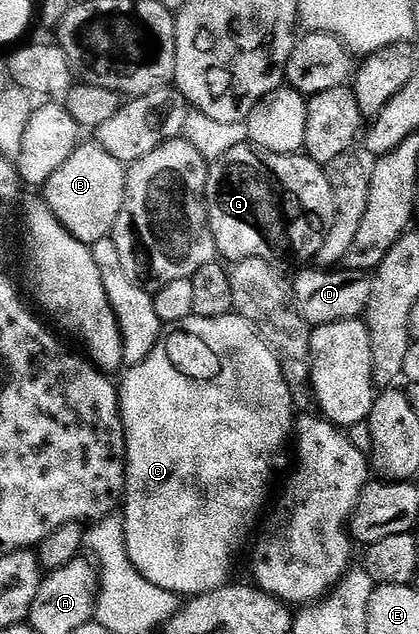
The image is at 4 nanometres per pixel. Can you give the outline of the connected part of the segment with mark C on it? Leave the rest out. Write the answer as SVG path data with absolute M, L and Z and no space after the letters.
M238 313L225 314L219 318L199 318L191 316L173 323L158 339L158 343L154 346L154 351L150 353L142 362L135 362L125 371L126 379L120 382L120 397L122 399L122 423L126 429L126 496L124 499L124 510L126 506L126 514L124 513L124 521L126 524L126 550L130 553L130 558L134 562L134 566L144 575L148 581L156 584L179 596L197 596L199 594L207 594L213 590L219 590L221 586L227 585L231 581L230 573L234 570L234 561L238 558L238 553L242 550L242 545L246 542L246 537L250 534L250 529L254 526L254 521L258 518L258 513L262 510L262 505L266 502L266 497L270 494L270 477L274 474L274 461L278 458L278 453L286 446L286 441L291 441L292 435L296 430L296 413L294 414L294 394L291 382L287 378L287 371L284 369L284 362L276 353L261 334L258 327L249 322L248 319L242 318Z

